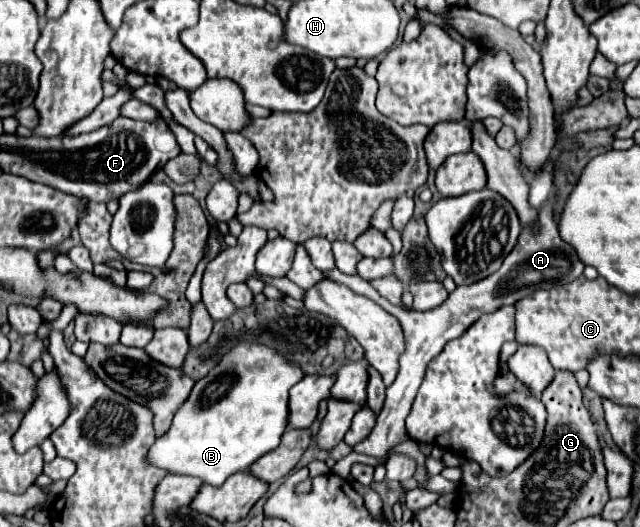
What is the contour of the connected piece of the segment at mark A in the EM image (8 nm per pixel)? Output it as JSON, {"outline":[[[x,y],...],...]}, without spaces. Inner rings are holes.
{"outline":[[[548,200],[548,204],[540,210],[538,222],[540,222],[540,232],[532,234],[532,232],[524,230],[520,234],[514,250],[506,256],[506,260],[502,262],[502,268],[498,272],[494,272],[492,276],[488,276],[488,278],[484,278],[484,280],[480,280],[472,286],[458,286],[448,296],[448,300],[444,304],[440,304],[438,308],[428,310],[428,312],[416,312],[416,310],[412,312],[410,308],[392,306],[386,298],[382,298],[376,292],[376,288],[370,282],[362,280],[356,274],[350,276],[350,274],[338,272],[336,268],[322,272],[330,280],[348,286],[356,294],[362,294],[362,296],[374,300],[376,304],[386,308],[390,314],[394,314],[398,318],[398,322],[402,324],[402,330],[404,330],[404,336],[406,336],[406,348],[404,348],[404,354],[400,356],[398,376],[396,376],[394,384],[386,390],[386,402],[384,402],[384,408],[380,412],[380,416],[376,418],[374,430],[370,432],[370,436],[364,442],[354,446],[356,452],[382,458],[382,456],[387,456],[388,451],[400,442],[410,439],[406,434],[404,420],[406,420],[406,416],[410,412],[410,406],[414,402],[414,396],[416,396],[416,392],[422,384],[426,366],[430,364],[430,360],[434,360],[442,352],[446,342],[462,336],[466,332],[466,328],[472,326],[478,320],[478,316],[494,312],[496,308],[502,308],[506,304],[516,304],[518,300],[526,298],[530,292],[536,292],[538,288],[558,288],[558,286],[574,282],[576,278],[582,276],[584,264],[576,256],[574,248],[570,244],[566,244],[558,234],[558,226],[552,218],[552,200]]]}

